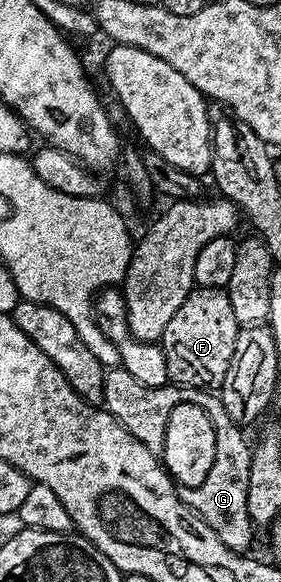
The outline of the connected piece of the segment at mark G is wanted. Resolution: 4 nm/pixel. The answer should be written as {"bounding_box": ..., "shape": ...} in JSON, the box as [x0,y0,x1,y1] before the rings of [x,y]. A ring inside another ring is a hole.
{"bounding_box":[102,367,256,554],"shape":[[[110,367],[104,373],[102,400],[106,412],[112,414],[133,437],[143,441],[153,453],[157,454],[161,454],[164,449],[164,419],[169,418],[170,409],[176,407],[182,401],[196,403],[200,407],[204,407],[204,411],[208,415],[208,419],[212,419],[212,427],[216,431],[216,459],[212,459],[212,467],[208,470],[208,479],[204,479],[204,483],[200,483],[200,487],[182,489],[180,496],[182,502],[199,519],[204,523],[208,523],[208,527],[212,527],[212,531],[216,531],[216,539],[220,539],[220,543],[224,543],[224,547],[228,547],[233,553],[245,554],[249,550],[246,548],[253,543],[254,532],[256,532],[256,526],[248,515],[248,479],[252,471],[252,445],[251,442],[246,442],[246,437],[242,434],[245,432],[234,422],[232,415],[228,415],[228,411],[224,411],[221,396],[214,391],[184,389],[173,383],[167,383],[153,389],[137,382],[124,368]]]}

